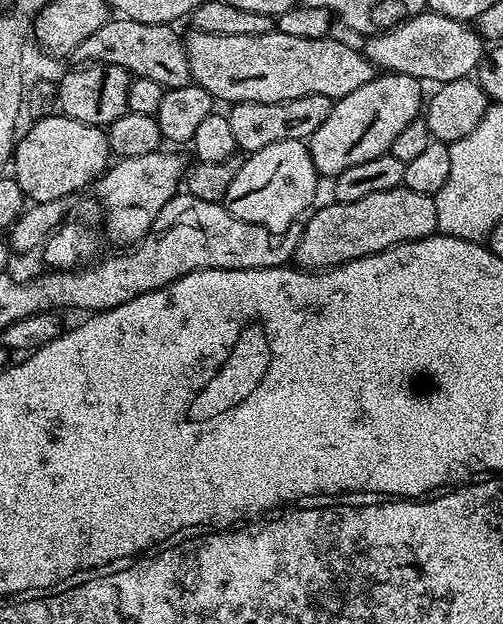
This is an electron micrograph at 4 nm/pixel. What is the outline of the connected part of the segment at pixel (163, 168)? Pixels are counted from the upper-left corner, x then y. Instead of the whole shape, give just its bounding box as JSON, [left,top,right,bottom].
[96,150,184,246]

